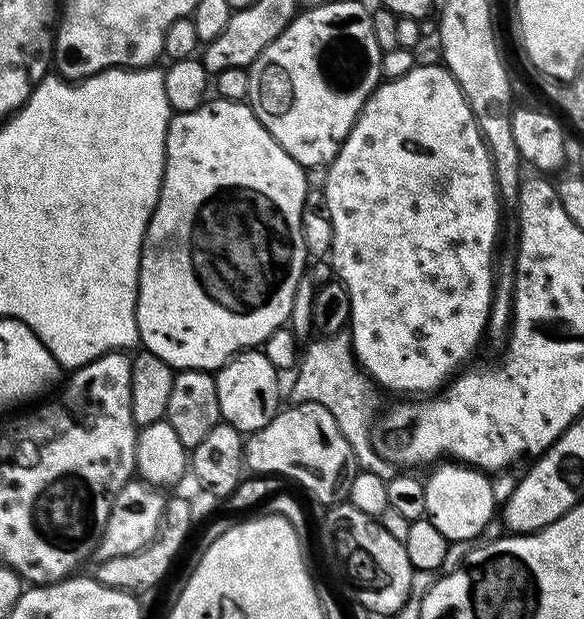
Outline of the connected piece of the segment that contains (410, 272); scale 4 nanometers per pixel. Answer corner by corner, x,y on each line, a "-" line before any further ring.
442,63
433,66
416,64
401,78
384,79
367,97
366,104
355,119
355,125
351,127
351,133
339,147
339,153
331,161
326,172
327,185
323,188
323,196
327,199
327,216
331,219
330,263
333,265
334,275
336,272
340,276
338,279
348,292
349,327
351,326
349,335
356,361
372,381
375,379
381,387
388,388
391,392
431,394
442,389
470,361
467,359
474,354
475,347
484,339
487,319
490,316
491,287
494,284
491,266
496,260
495,248
501,227
500,198
498,187
495,185
491,152
487,149
461,86
454,80
449,69

